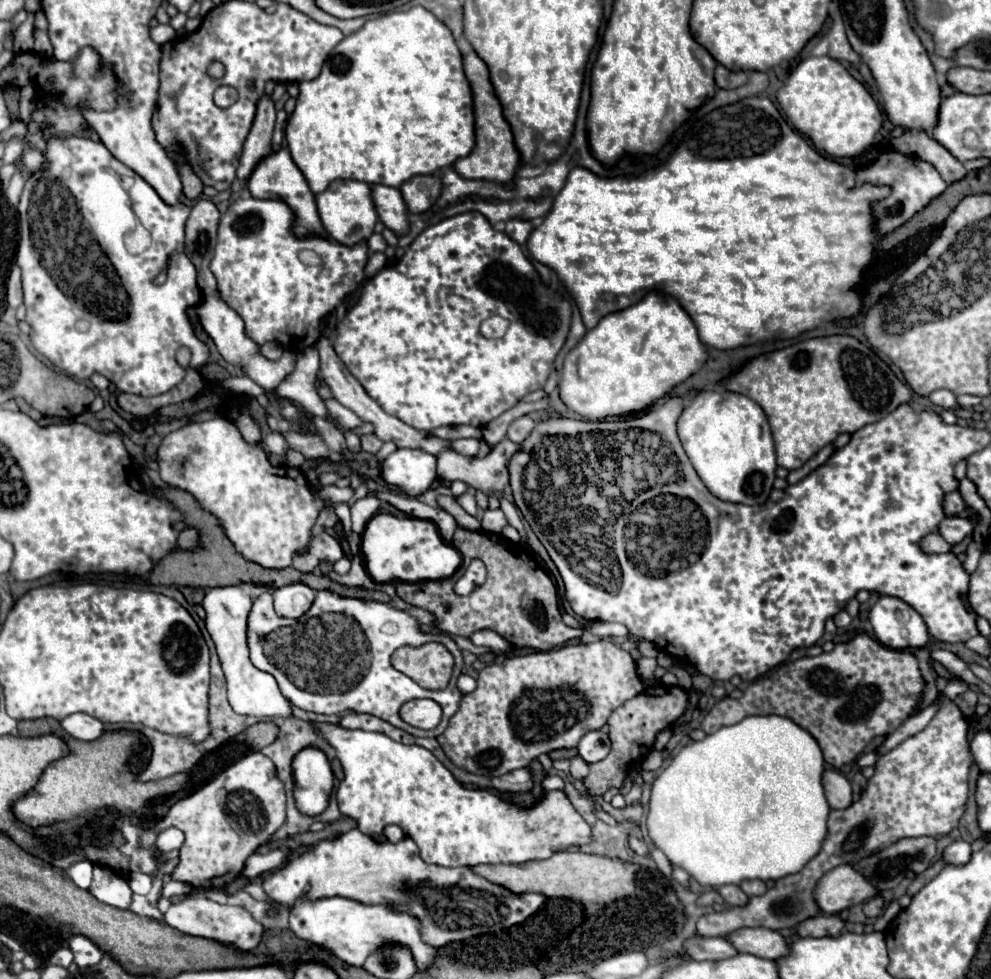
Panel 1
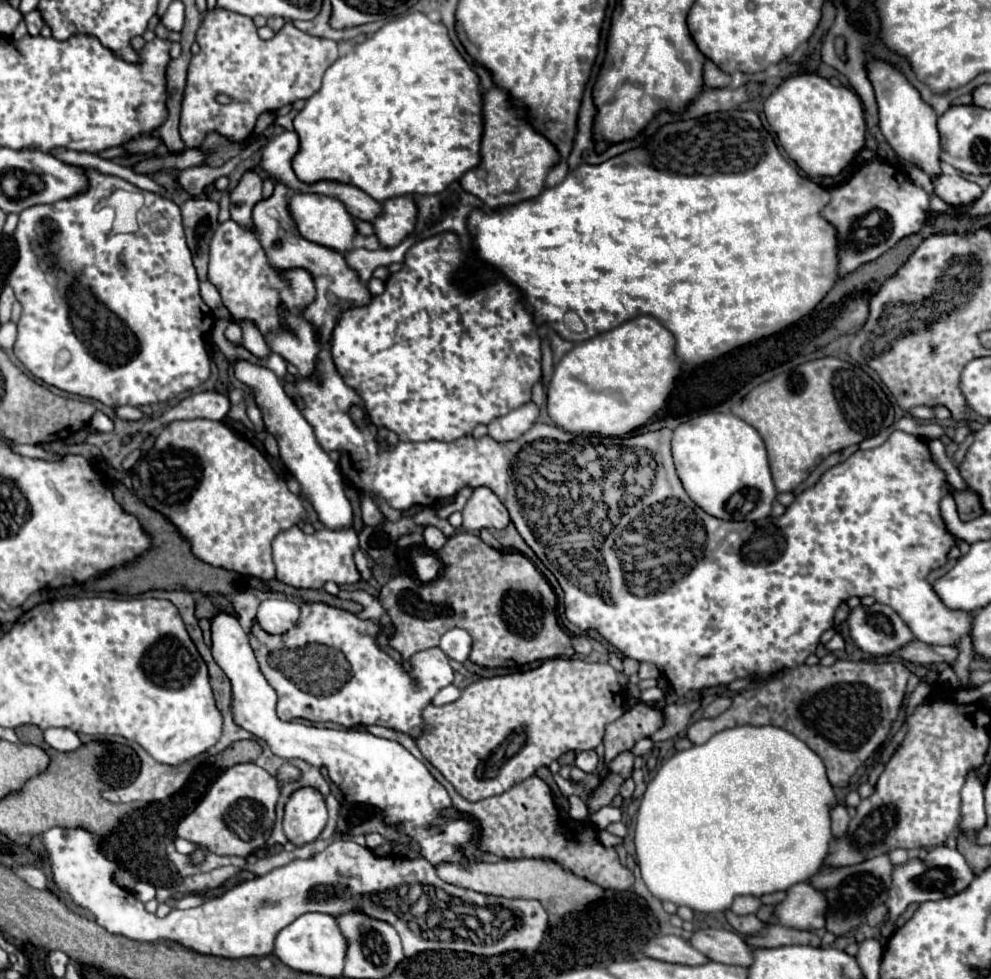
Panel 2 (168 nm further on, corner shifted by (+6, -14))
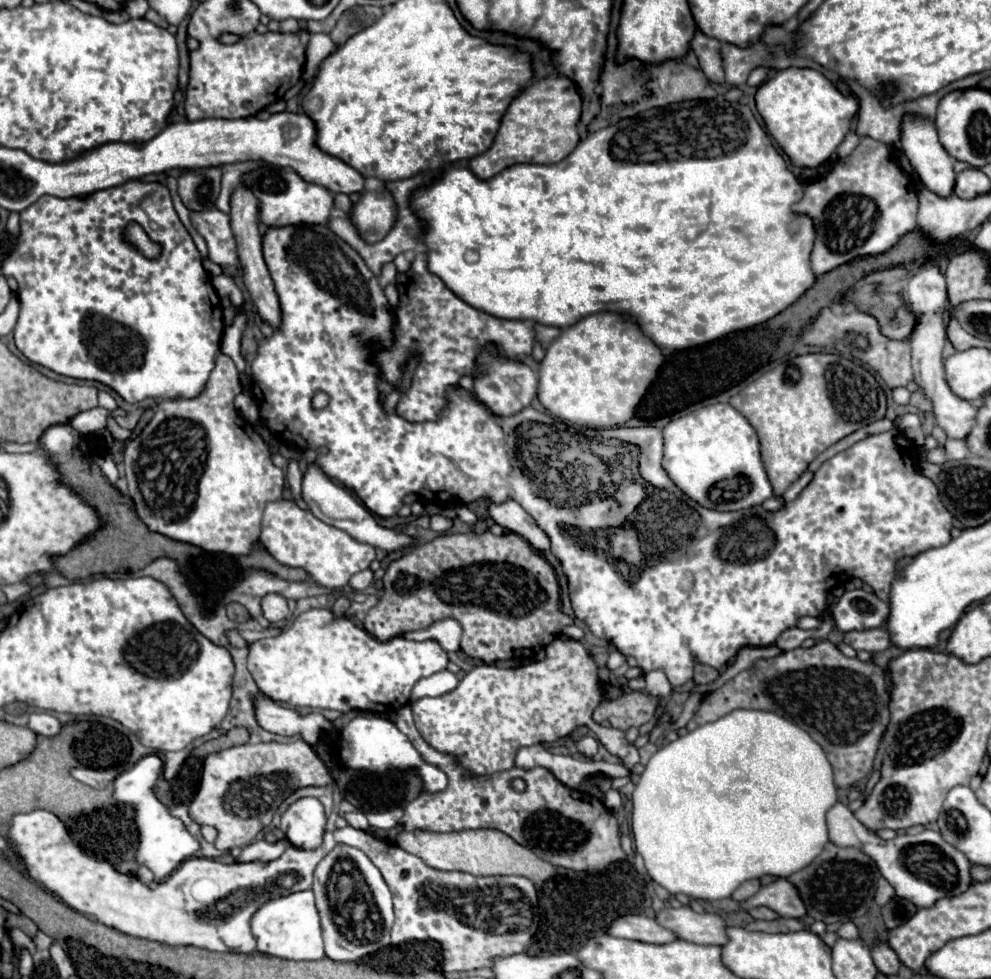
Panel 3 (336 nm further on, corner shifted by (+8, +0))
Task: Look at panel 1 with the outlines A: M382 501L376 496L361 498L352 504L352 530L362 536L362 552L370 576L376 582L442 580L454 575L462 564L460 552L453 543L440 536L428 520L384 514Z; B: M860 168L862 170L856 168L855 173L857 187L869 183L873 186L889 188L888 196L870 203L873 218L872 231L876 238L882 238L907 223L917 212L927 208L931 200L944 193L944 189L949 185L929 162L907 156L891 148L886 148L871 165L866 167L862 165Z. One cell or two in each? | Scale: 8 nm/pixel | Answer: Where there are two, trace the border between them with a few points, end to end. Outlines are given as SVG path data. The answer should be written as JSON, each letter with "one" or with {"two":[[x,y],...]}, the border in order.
{"A":{"two":[[381,509],[365,524],[362,533]]},"B":"one"}

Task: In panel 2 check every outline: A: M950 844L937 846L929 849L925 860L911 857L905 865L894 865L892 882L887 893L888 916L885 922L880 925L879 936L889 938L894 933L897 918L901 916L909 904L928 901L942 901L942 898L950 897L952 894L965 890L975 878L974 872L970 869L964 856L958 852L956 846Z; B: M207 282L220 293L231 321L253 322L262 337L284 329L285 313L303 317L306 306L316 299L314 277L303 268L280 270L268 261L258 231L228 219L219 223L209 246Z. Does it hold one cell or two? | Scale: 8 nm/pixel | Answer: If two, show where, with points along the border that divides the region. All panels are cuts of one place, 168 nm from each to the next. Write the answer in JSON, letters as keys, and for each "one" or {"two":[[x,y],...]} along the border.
{"A":"one","B":"one"}

